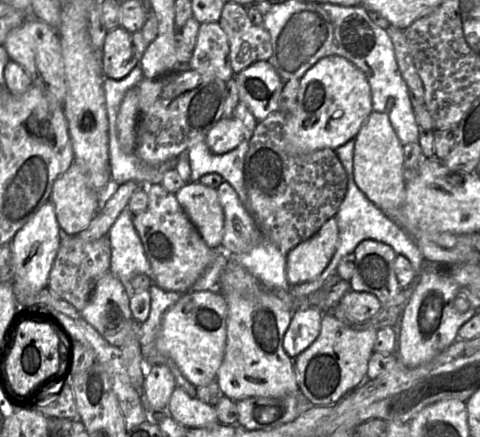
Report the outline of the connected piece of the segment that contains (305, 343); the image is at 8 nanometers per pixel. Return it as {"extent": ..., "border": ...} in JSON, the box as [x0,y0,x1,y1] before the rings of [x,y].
{"extent":[283,308,322,358],"border":[[[302,308],[293,315],[283,338],[283,348],[289,357],[295,358],[318,338],[322,312],[316,308]]]}

